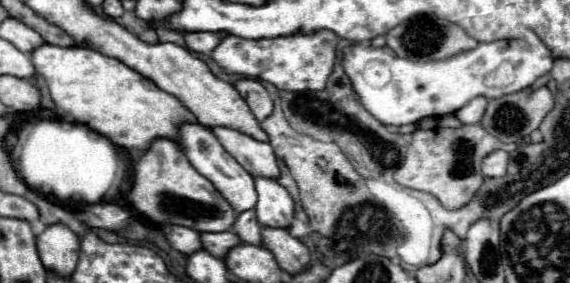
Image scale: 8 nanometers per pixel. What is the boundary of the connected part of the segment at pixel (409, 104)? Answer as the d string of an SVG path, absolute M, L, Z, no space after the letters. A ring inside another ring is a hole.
M536 38L528 40L496 40L478 44L474 50L462 52L448 60L410 62L398 58L388 46L374 48L370 44L350 44L342 50L342 66L350 78L362 106L382 124L414 124L428 116L454 114L476 96L498 98L520 92L550 72L554 58L550 50Z

